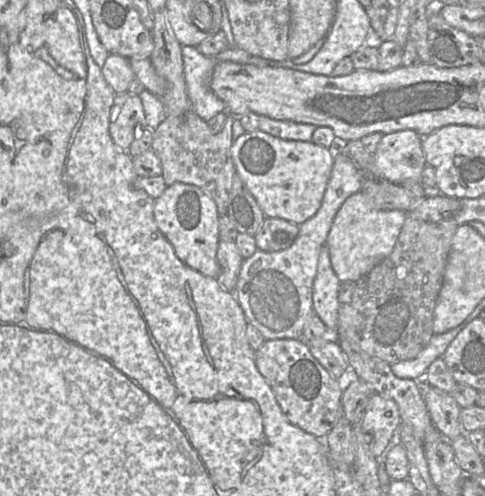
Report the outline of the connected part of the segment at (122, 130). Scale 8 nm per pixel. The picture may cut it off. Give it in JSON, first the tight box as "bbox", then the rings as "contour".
{"bbox":[109,94,145,150],"contour":[[[118,94],[111,108],[109,133],[118,148],[128,150],[139,131],[145,128],[142,101],[136,94]]]}

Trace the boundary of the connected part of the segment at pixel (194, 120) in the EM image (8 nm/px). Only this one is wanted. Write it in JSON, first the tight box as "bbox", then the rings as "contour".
{"bbox":[151,111,236,217],"contour":[[[187,111],[177,116],[166,116],[153,130],[151,149],[161,161],[162,177],[166,185],[181,182],[199,187],[214,200],[219,217],[227,213],[236,173],[231,156],[234,120],[235,117],[227,113],[221,131],[213,133],[206,121],[194,112]]]}

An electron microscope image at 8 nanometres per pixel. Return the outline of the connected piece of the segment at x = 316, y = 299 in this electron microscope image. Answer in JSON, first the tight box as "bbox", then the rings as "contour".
{"bbox":[312,244,341,331],"contour":[[[324,244],[319,253],[317,272],[313,281],[312,302],[314,313],[321,319],[321,321],[330,331],[336,331],[337,328],[339,307],[338,291],[340,283],[341,282],[337,278],[331,266],[329,249]]]}

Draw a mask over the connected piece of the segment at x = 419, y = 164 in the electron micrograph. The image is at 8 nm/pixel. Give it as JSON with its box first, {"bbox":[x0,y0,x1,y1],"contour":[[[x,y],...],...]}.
{"bbox":[373,130,426,184],"contour":[[[400,130],[383,135],[373,153],[373,162],[378,175],[395,184],[401,184],[407,180],[420,183],[423,169],[426,166],[421,146],[422,138],[414,130]]]}

